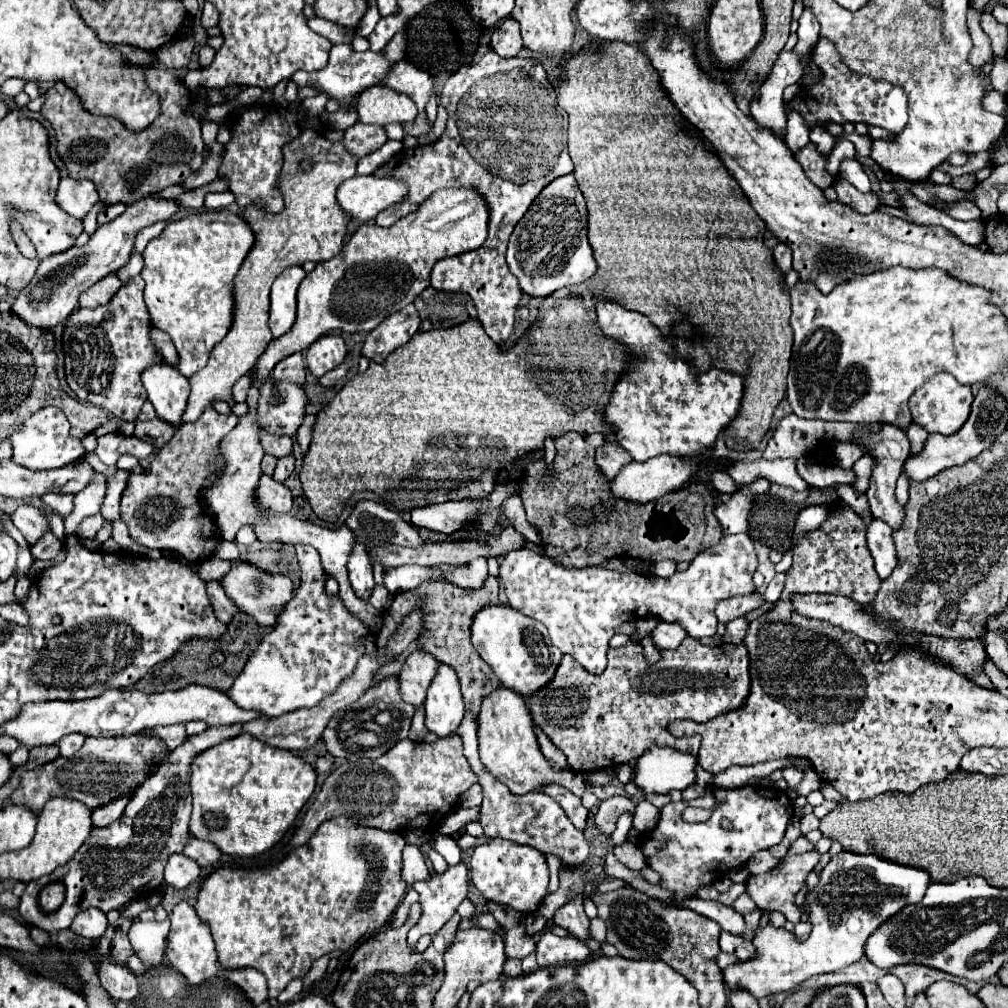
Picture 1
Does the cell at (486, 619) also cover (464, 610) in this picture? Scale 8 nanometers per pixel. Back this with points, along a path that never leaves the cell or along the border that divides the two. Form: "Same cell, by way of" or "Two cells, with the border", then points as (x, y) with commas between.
Two cells, with the border (501, 604), (498, 606), (487, 606), (480, 612), (477, 612), (471, 626), (471, 640), (481, 658), (495, 673), (502, 687)

